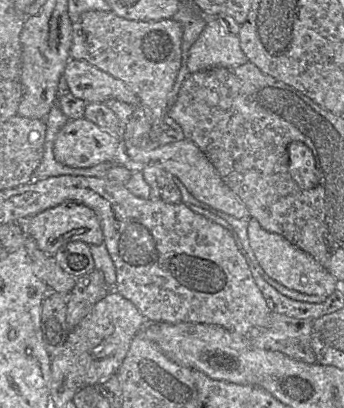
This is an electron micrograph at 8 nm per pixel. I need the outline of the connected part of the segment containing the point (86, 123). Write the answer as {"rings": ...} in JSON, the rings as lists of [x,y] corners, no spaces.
{"rings":[[[86,118],[68,120],[54,142],[56,161],[73,168],[112,163],[121,153],[121,139]]]}

